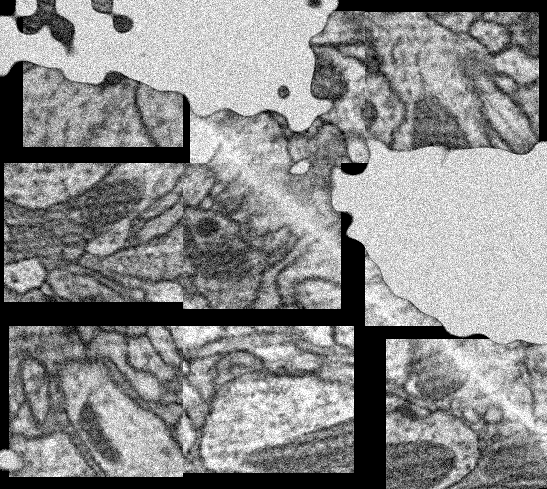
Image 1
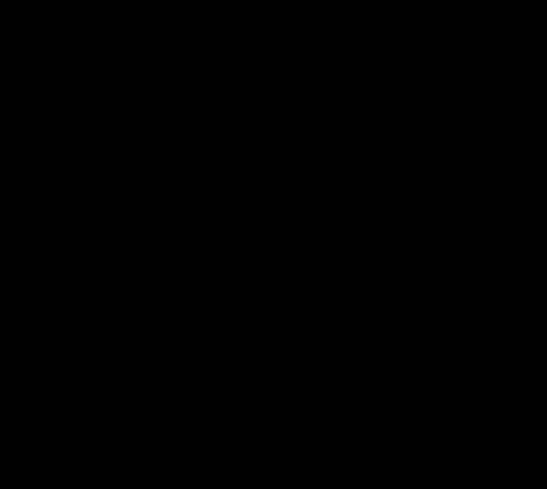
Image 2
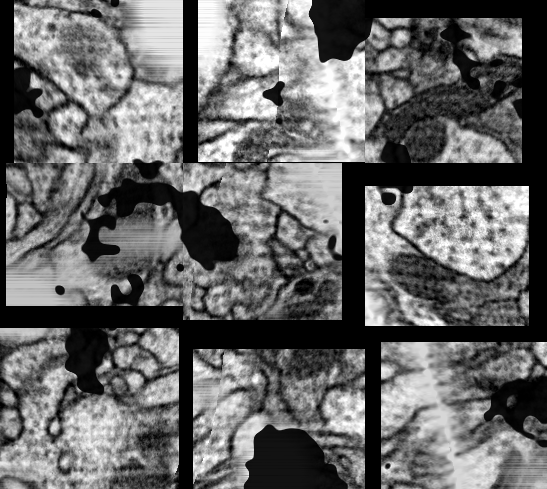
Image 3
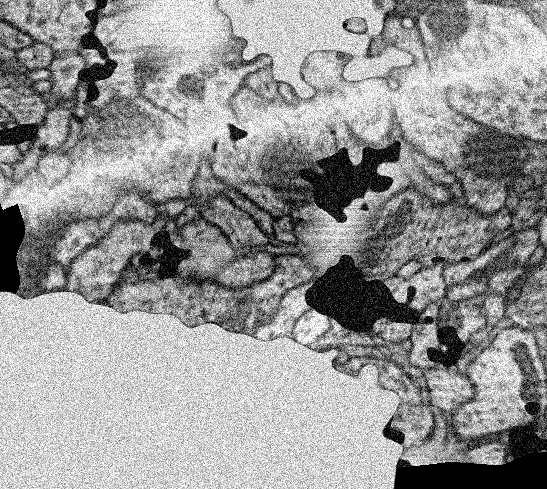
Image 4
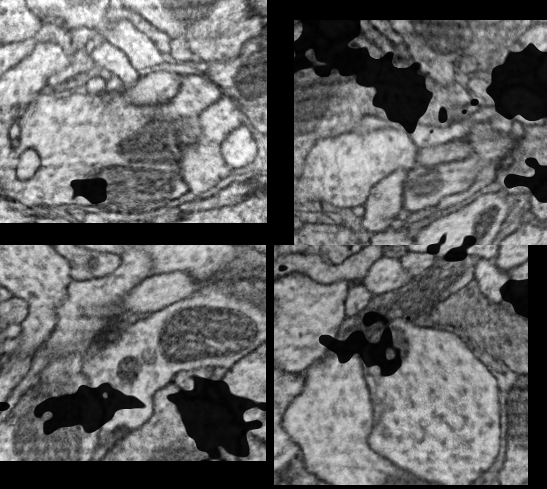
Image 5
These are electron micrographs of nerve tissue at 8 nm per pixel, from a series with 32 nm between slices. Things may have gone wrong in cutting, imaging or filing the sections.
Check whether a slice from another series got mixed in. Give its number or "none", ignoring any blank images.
none

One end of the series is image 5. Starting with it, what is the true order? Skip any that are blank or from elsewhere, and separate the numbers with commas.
5, 4, 3, 1

